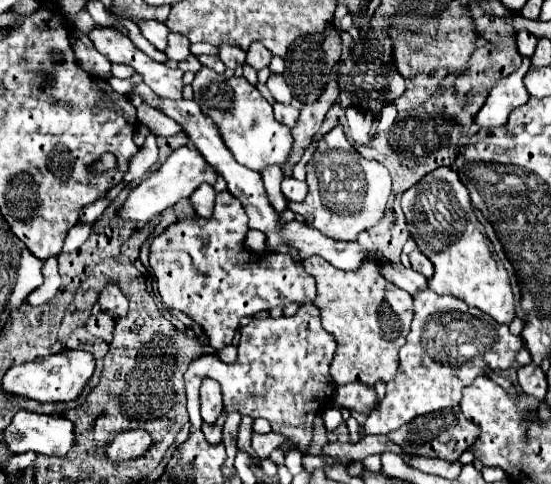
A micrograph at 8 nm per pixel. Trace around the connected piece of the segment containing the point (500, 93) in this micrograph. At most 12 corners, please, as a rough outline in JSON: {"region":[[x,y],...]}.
{"region":[[521,69],[491,89],[475,119],[479,127],[501,127],[515,107],[529,101]]}

